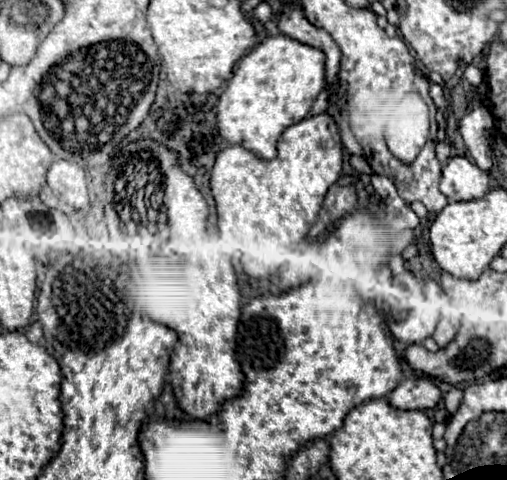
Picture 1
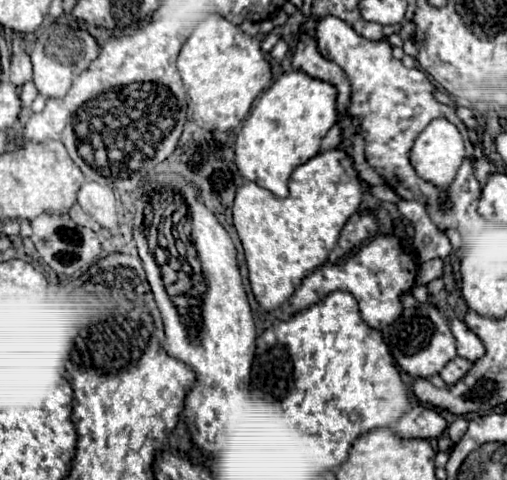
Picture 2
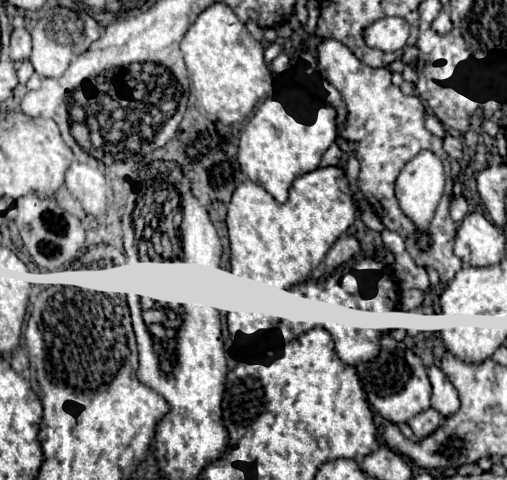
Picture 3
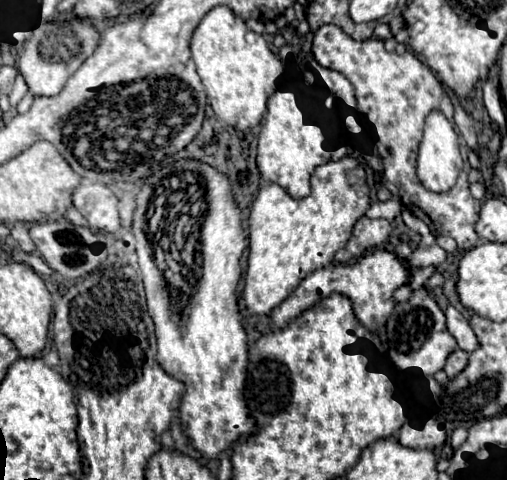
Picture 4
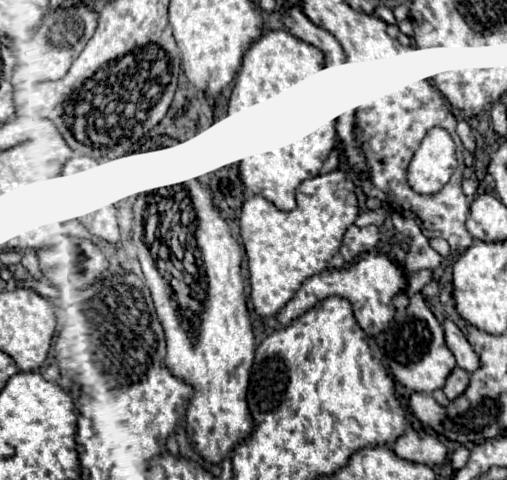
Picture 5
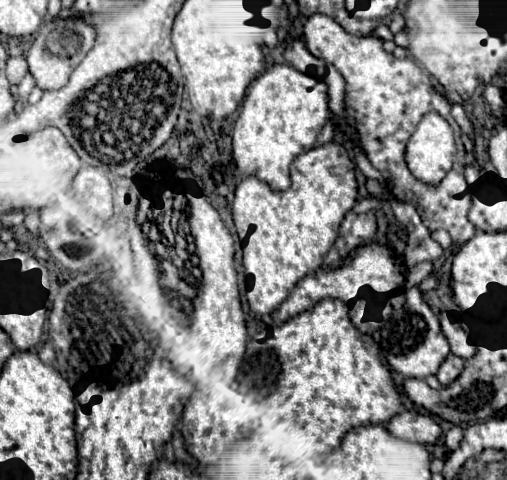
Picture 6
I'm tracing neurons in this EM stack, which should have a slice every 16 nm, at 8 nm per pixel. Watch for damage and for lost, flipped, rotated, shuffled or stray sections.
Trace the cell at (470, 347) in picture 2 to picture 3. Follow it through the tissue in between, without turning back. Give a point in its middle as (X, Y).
(444, 397)

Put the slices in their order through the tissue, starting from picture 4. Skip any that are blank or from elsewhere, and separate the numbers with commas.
4, 5, 6, 1, 2, 3

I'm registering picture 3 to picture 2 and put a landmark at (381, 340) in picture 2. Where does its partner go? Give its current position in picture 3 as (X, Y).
(354, 377)

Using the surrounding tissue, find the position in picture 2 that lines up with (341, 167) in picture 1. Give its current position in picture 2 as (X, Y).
(359, 199)

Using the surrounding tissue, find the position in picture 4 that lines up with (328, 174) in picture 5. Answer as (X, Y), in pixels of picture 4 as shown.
(340, 159)

